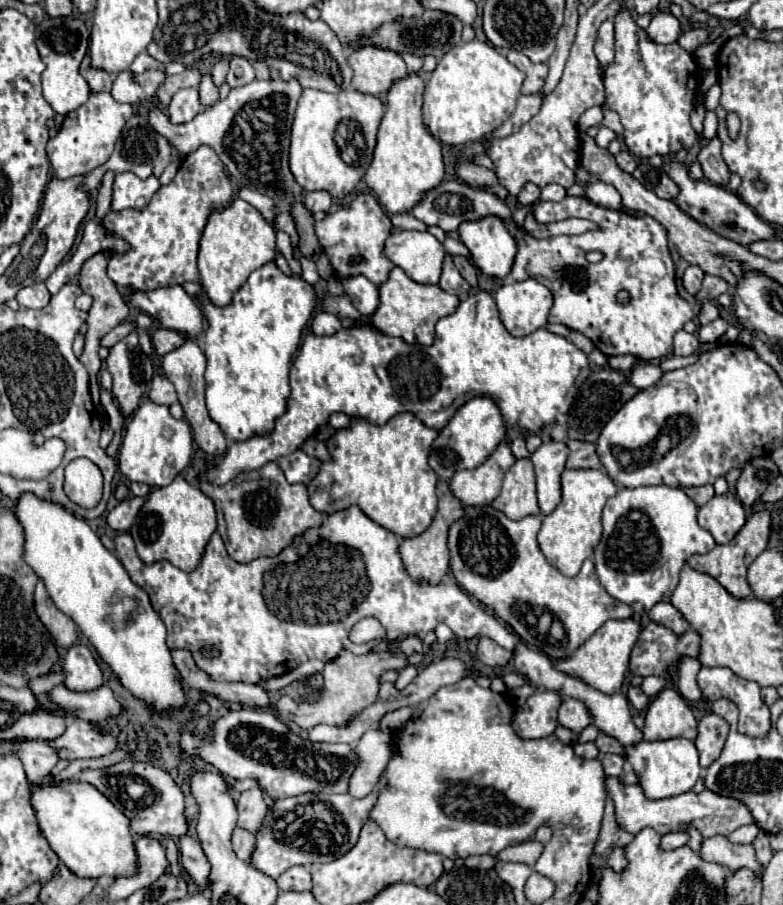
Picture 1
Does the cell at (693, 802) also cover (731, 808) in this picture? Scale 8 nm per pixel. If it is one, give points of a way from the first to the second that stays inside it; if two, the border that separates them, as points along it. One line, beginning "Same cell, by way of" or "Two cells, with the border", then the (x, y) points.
Same cell, by way of (707, 811)

